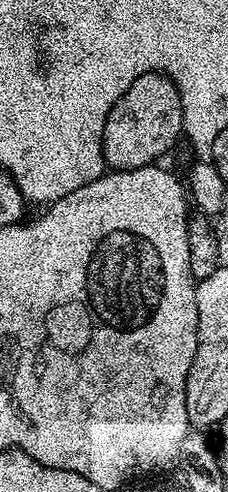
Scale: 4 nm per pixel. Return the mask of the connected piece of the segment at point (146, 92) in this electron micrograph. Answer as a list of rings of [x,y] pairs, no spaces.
[[[147,72],[138,78],[134,78],[134,82],[126,90],[126,94],[122,94],[122,98],[118,98],[118,102],[110,110],[110,114],[106,118],[106,126],[104,127],[104,162],[109,169],[112,170],[130,170],[131,168],[141,168],[147,164],[157,163],[172,147],[176,144],[176,139],[181,139],[184,130],[184,115],[182,114],[182,98],[178,94],[178,90],[174,86],[174,82],[163,72]]]

